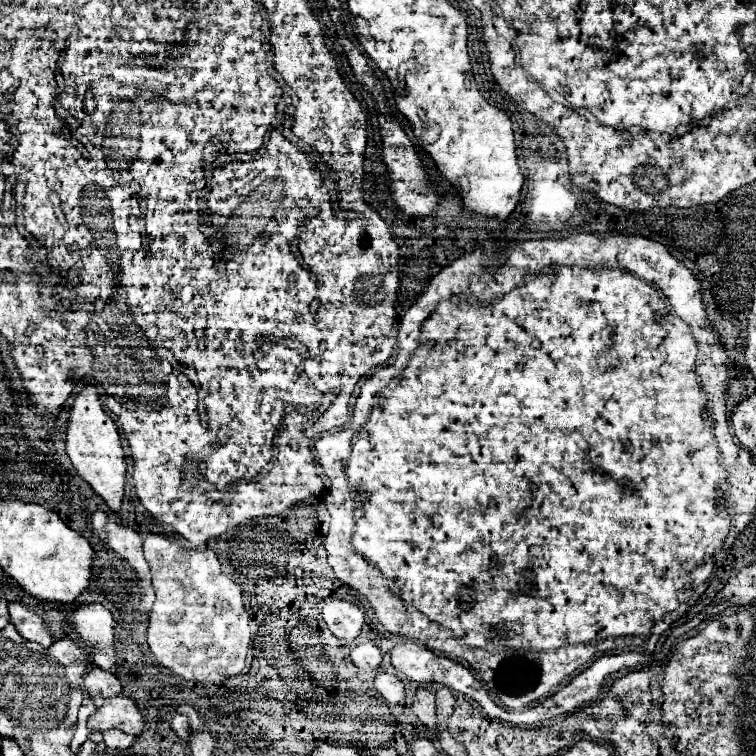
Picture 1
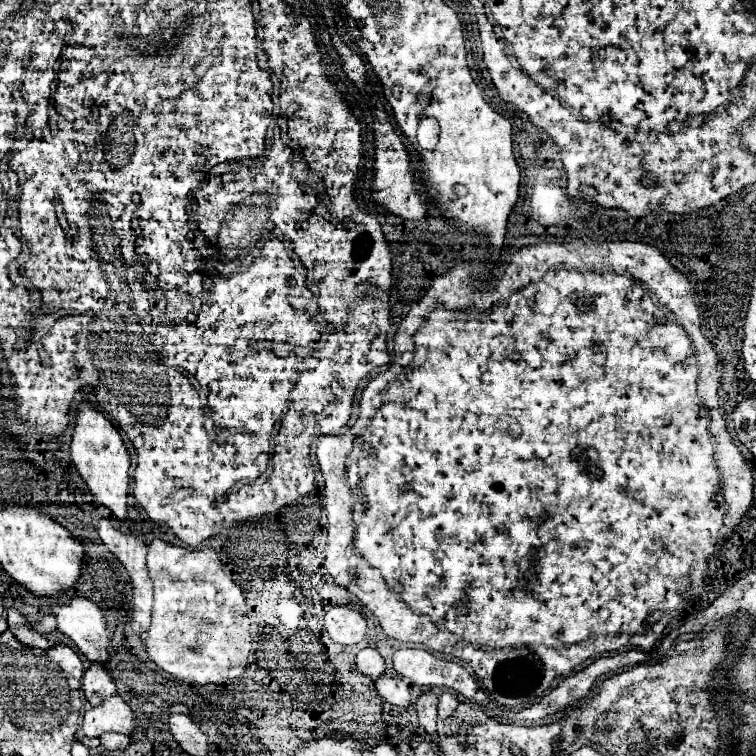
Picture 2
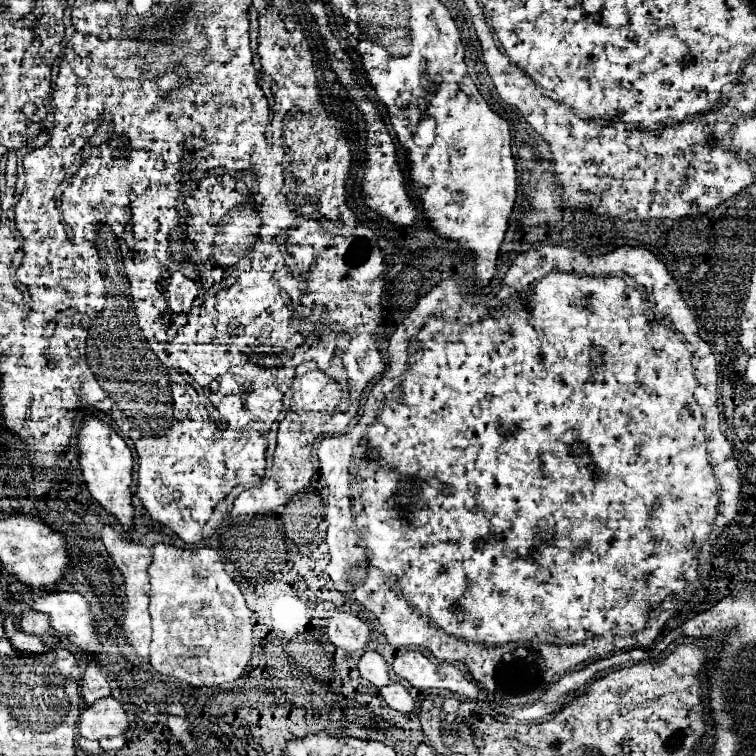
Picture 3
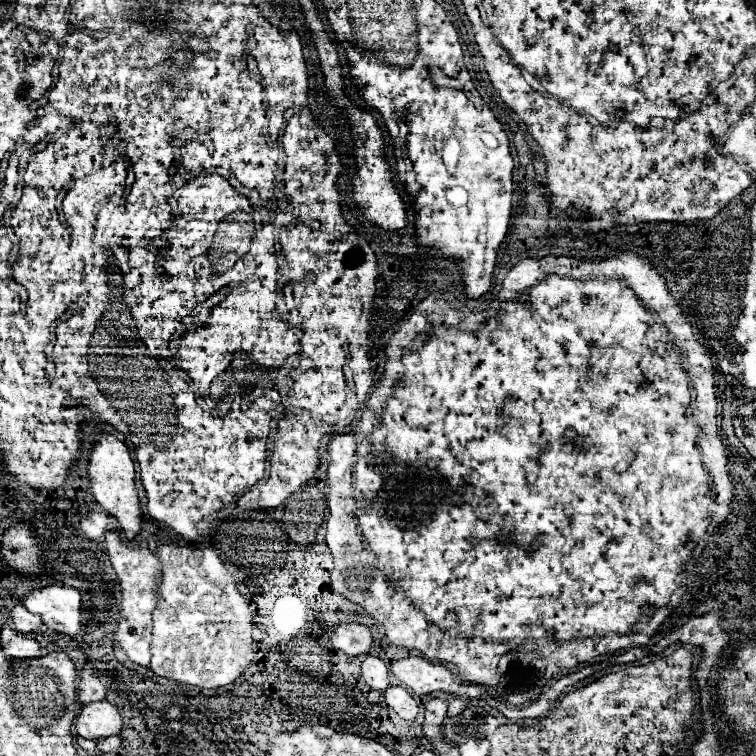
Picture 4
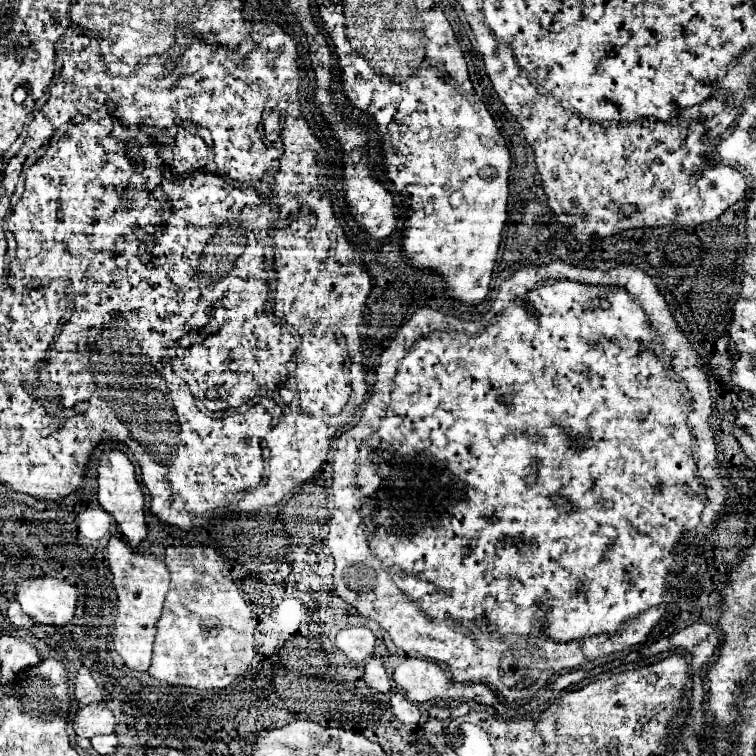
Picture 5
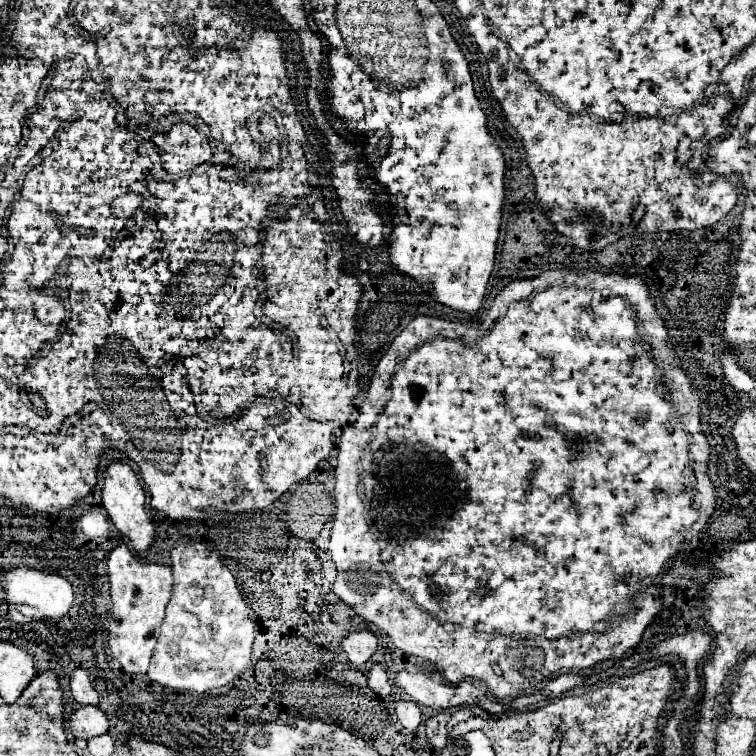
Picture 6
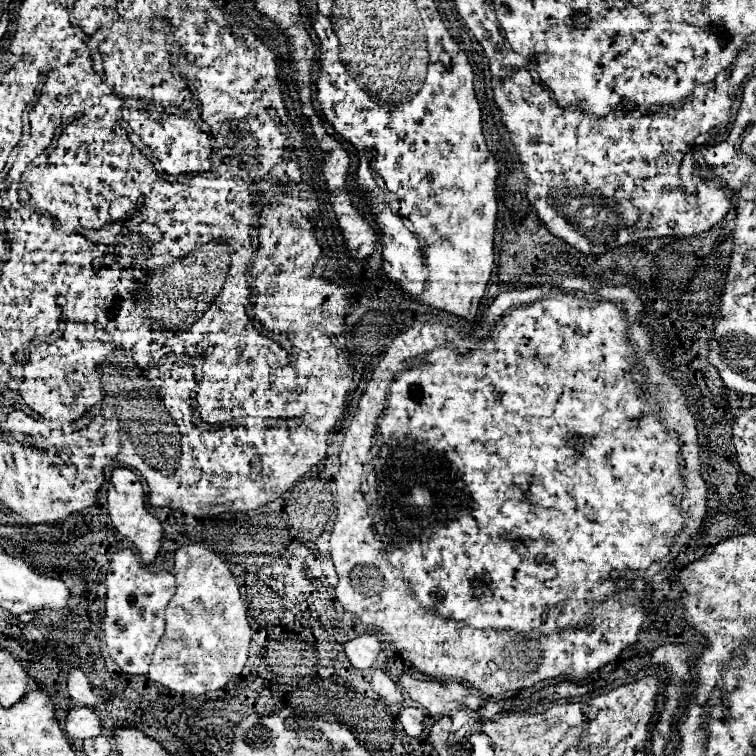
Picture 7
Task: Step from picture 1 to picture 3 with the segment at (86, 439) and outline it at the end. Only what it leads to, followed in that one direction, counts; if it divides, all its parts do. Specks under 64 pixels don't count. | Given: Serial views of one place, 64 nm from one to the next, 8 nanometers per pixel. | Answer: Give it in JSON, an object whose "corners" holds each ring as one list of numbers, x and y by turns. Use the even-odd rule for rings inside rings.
{"corners":[[86,414,82,420,82,428,78,432,78,464,84,476,84,482,96,502,100,502,116,520,128,530,132,526,132,452,126,442,116,434,112,426,108,426,102,418,94,414]]}

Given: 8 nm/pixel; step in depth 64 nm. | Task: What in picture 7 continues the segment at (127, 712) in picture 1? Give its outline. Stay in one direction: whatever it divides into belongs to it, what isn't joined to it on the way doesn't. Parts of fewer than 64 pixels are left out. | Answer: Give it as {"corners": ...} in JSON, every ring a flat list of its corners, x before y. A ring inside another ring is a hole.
{"corners":[[80,706,80,708,72,708,68,712,68,718,66,718,66,734,70,738,94,738,94,736,100,736,104,730,102,726,102,720,100,716,88,708,88,706]]}

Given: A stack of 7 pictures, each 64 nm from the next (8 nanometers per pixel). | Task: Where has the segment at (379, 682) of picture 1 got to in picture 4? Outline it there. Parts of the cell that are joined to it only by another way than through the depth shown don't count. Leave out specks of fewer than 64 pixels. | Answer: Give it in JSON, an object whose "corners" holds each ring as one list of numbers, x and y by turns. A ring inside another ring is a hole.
{"corners":[[390,686,388,690,384,690,383,694,388,706,394,708,400,714,400,718,414,720,418,716,420,706,418,706,416,698,410,696,402,686]]}

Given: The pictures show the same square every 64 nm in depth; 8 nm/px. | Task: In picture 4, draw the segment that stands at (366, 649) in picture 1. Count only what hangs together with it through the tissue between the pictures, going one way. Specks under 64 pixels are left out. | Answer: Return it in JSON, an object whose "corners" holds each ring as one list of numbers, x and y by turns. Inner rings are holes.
{"corners":[[366,656,366,658,376,658,376,660,374,662,362,662,362,678,372,688,386,690,390,686,390,678,388,678,386,664,378,656]]}

